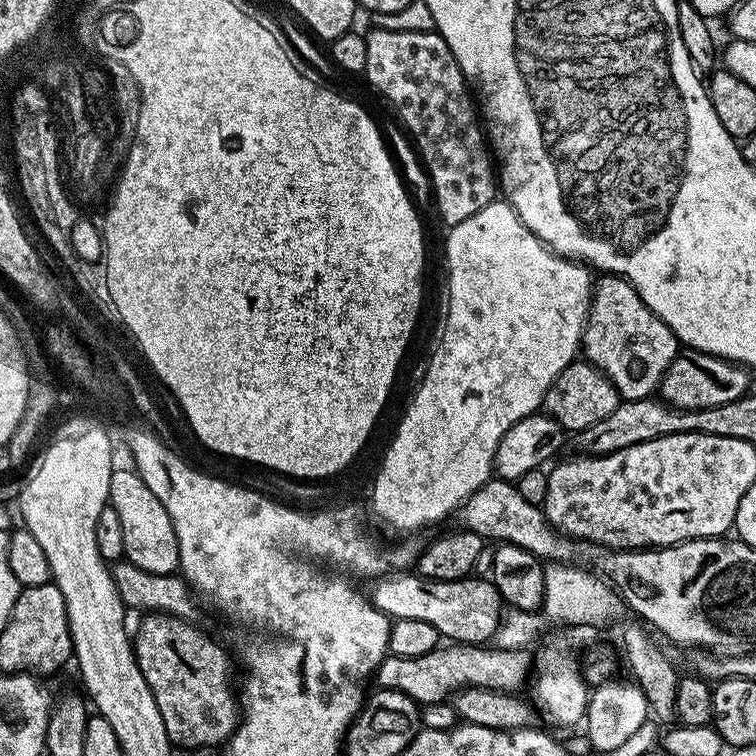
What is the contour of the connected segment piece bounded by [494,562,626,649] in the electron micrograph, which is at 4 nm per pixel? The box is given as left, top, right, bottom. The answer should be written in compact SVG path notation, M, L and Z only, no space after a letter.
M548 562L544 565L544 600L538 611L509 611L503 617L494 640L499 647L519 649L539 638L540 616L548 624L573 624L576 628L607 629L623 617L620 616L623 612L626 612L626 605L621 600L619 591L603 576L584 566Z

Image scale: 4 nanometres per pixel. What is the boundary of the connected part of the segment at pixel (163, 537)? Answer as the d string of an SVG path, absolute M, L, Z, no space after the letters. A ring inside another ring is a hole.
M117 467L110 478L107 499L114 510L118 510L118 522L122 522L122 542L127 563L138 566L150 574L173 574L180 566L178 538L166 514L166 506L154 498L153 491L131 467Z

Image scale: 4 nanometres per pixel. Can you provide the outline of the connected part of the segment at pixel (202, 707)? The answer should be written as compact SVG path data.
M153 612L145 615L140 624L140 629L134 632L134 651L139 663L144 680L152 687L152 697L154 702L158 702L158 714L160 721L166 726L168 740L177 749L179 748L212 748L215 744L223 745L232 739L232 733L236 731L236 725L239 724L242 715L241 705L238 703L238 692L232 689L232 660L224 653L224 648L216 640L211 640L200 628L195 628L192 620L183 620L180 616L171 616L169 612Z

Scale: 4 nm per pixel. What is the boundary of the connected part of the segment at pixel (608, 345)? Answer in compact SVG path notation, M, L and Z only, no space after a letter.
M604 274L594 288L592 310L588 314L588 325L584 328L582 352L589 364L600 369L600 373L616 385L624 400L647 400L660 387L660 379L678 355L678 341L675 334L642 302L636 288L623 276Z

